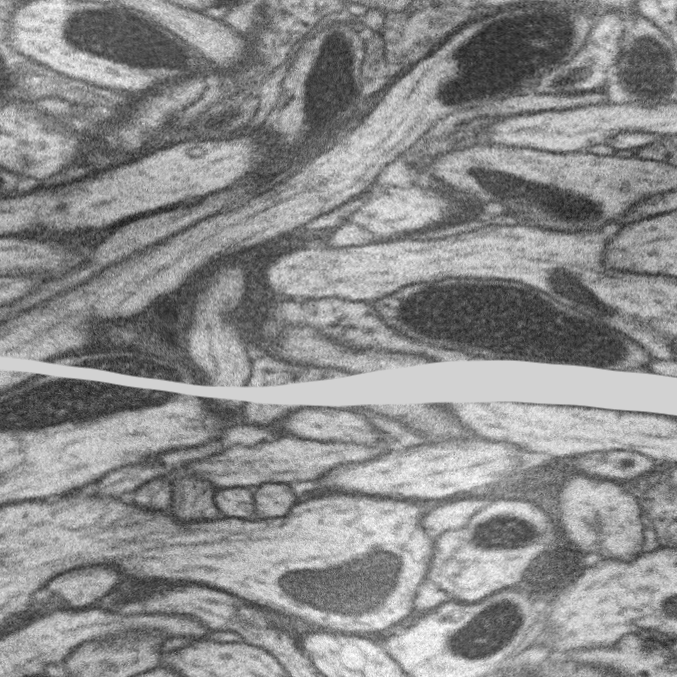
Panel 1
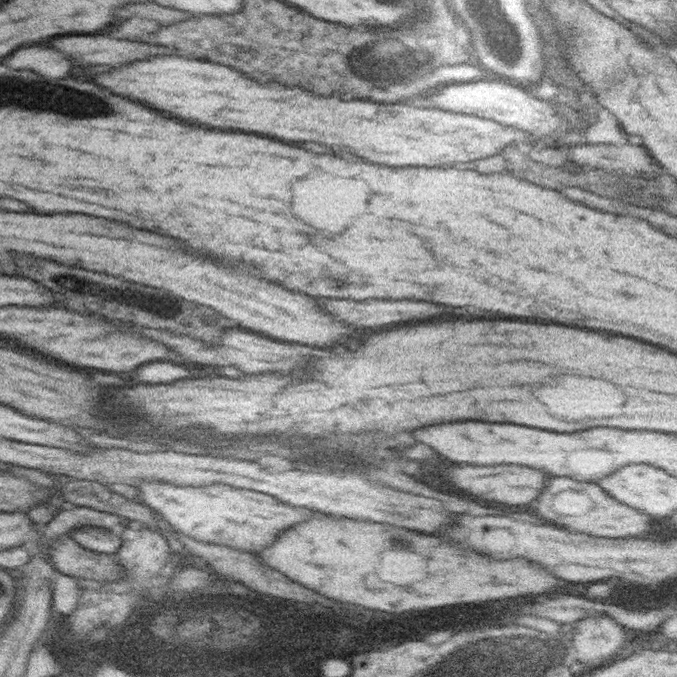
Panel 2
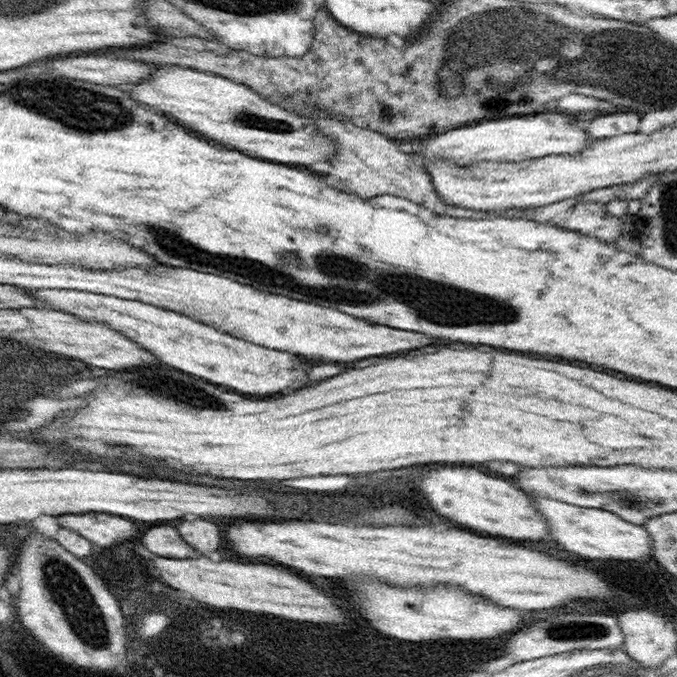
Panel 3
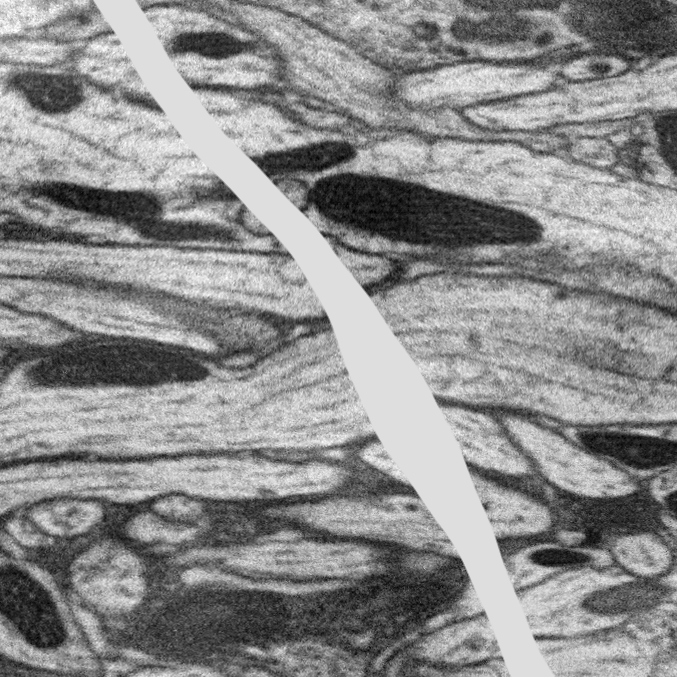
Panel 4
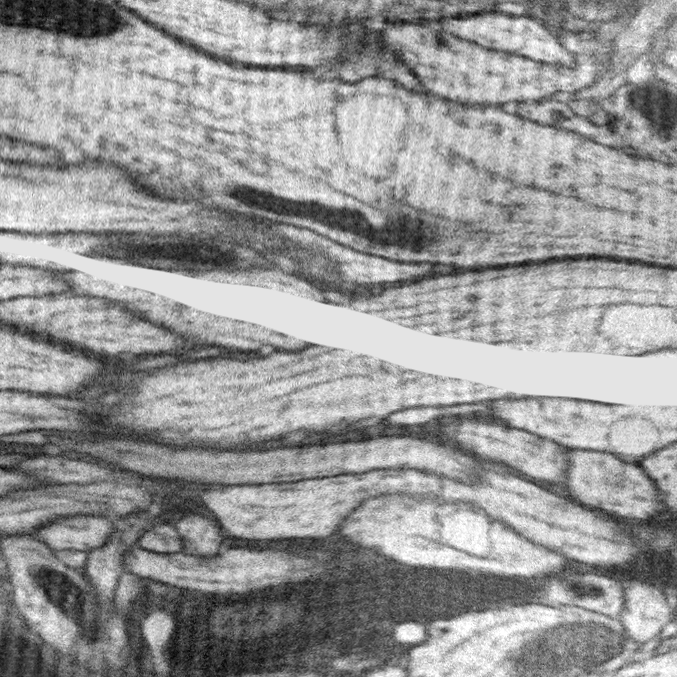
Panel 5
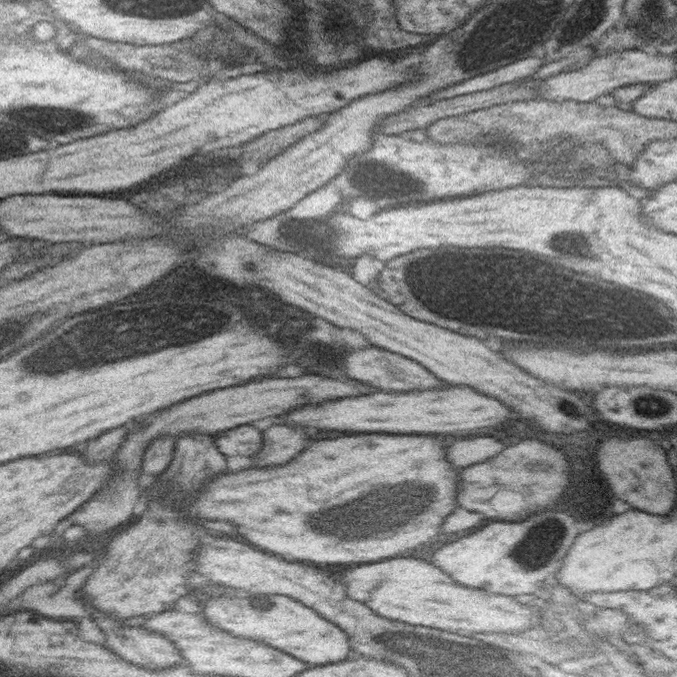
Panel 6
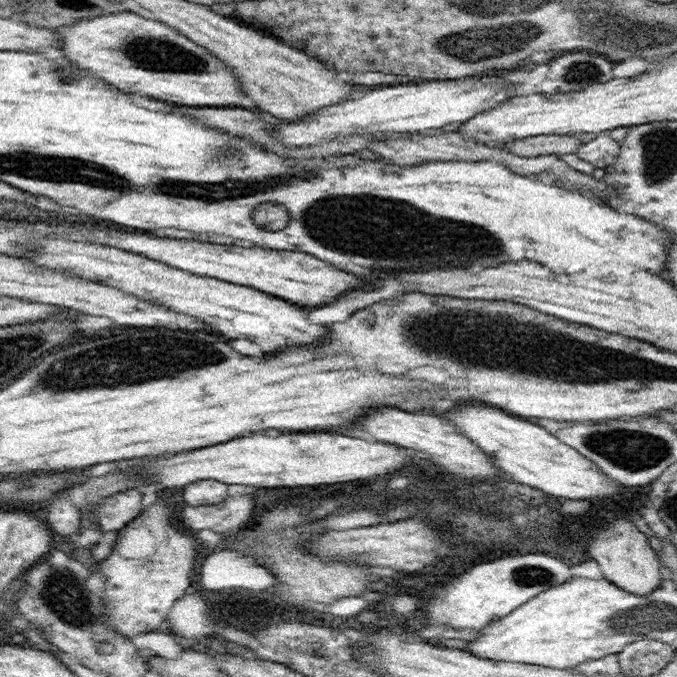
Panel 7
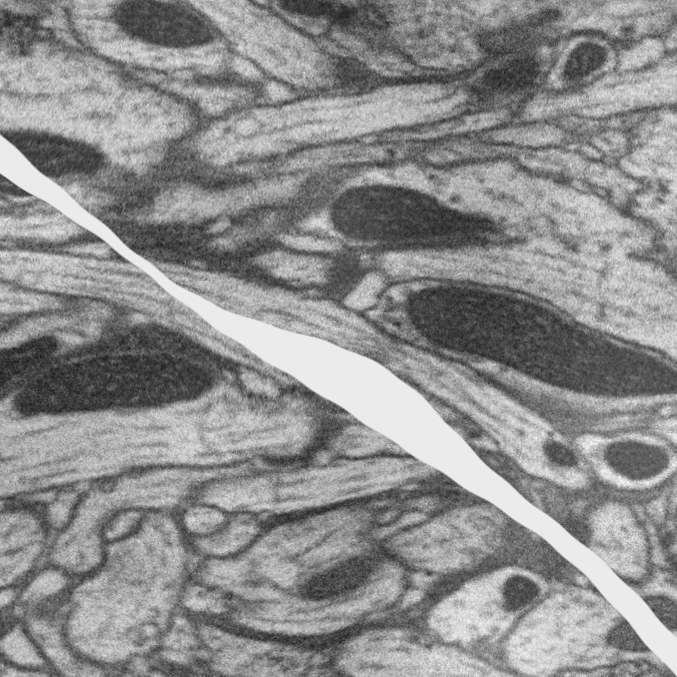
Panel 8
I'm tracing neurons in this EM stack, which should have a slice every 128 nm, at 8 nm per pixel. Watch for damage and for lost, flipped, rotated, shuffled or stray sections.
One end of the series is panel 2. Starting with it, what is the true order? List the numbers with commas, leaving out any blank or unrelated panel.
2, 5, 3, 4, 7, 8, 6, 1

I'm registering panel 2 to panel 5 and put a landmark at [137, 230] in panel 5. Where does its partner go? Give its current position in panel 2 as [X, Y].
[87, 268]

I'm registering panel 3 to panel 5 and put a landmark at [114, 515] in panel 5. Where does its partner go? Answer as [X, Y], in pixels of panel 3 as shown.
[116, 509]

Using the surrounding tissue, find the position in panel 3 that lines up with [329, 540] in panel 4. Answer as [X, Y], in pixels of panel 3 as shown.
[336, 578]

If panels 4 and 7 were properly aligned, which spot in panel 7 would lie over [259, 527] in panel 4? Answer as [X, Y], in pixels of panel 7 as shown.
[276, 515]

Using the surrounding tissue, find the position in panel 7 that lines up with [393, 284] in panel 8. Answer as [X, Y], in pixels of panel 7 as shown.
[376, 299]

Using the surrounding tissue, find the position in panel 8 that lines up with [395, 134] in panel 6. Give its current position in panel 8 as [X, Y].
[406, 167]

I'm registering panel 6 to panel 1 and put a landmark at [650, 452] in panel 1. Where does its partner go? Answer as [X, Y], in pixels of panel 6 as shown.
[675, 393]

